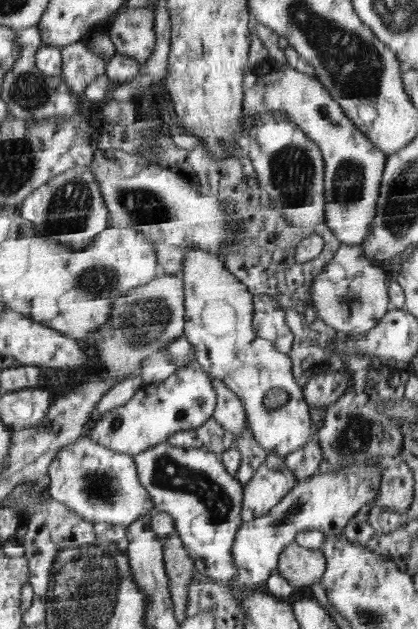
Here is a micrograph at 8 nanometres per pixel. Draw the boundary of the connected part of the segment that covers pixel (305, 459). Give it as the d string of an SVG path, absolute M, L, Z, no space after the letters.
M318 438L311 439L305 447L291 452L284 457L290 469L295 471L298 480L302 481L308 477L316 475L320 471L322 460L324 460L324 449Z

